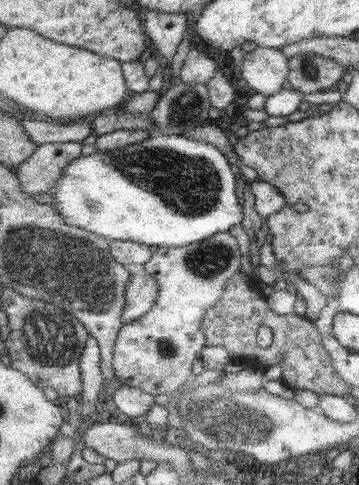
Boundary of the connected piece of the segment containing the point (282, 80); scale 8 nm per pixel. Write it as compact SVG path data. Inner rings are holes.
M259 46L244 55L239 70L247 84L257 94L266 97L284 90L284 85L292 72L289 58L282 50Z

